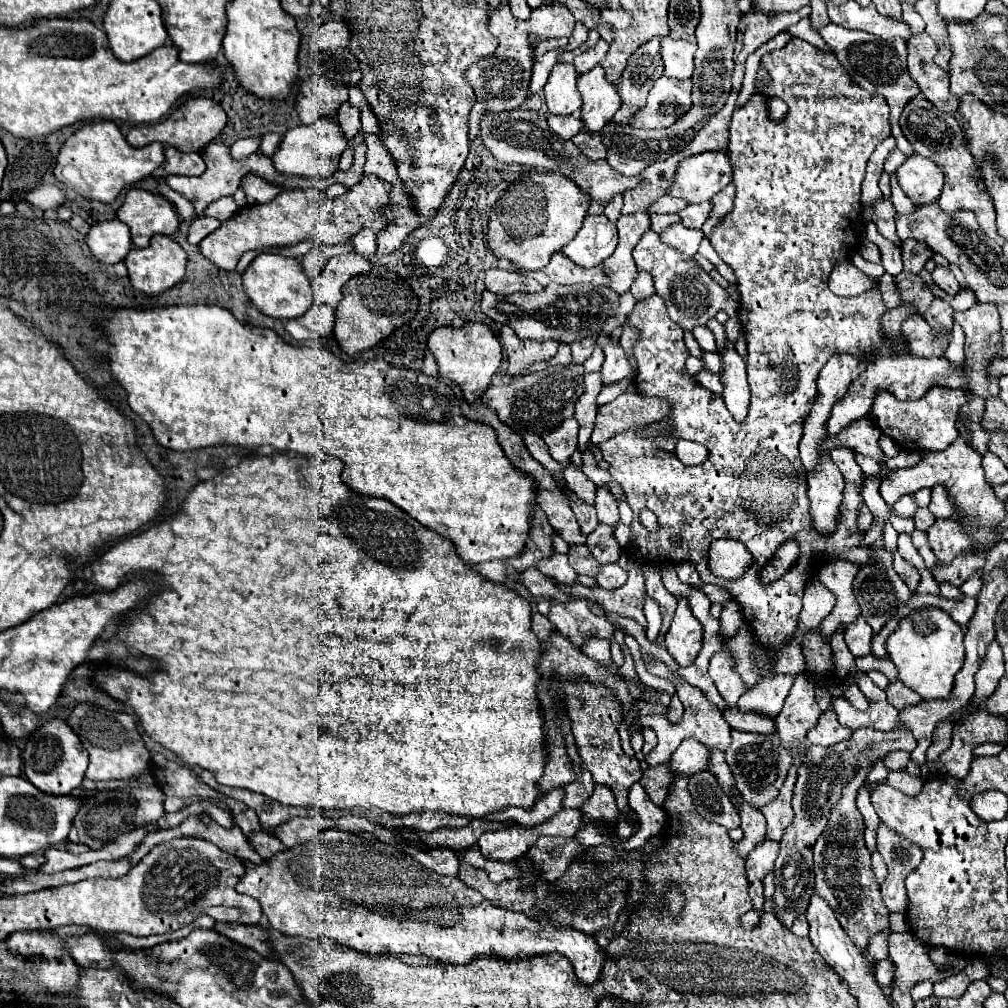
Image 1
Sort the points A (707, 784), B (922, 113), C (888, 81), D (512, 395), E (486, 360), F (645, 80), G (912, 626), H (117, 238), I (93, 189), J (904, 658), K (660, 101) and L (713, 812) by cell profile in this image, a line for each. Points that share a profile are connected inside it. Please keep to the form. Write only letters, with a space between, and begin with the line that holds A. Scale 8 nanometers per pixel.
A L
B
C
D
E
F
G J
H
I
K

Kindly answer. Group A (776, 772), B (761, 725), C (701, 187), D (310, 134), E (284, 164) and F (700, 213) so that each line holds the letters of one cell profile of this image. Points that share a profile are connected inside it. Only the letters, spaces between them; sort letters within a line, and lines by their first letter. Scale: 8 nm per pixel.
A
B
C
D E
F

